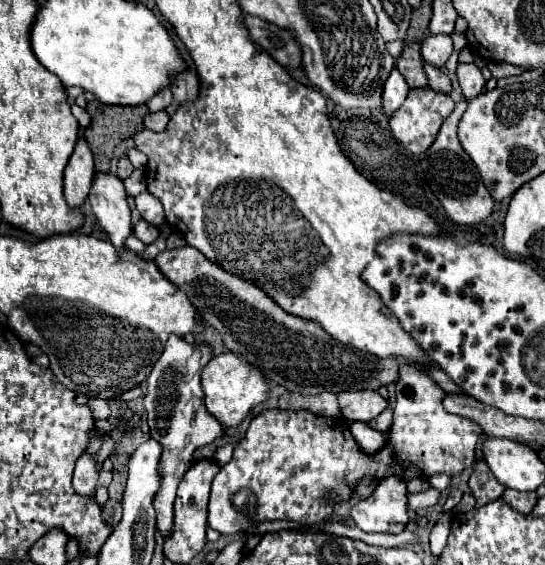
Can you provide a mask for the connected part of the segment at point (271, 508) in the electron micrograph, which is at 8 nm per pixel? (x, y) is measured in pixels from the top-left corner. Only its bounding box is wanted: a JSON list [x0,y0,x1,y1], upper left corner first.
[207,365,481,535]

